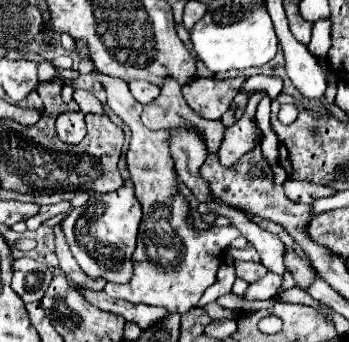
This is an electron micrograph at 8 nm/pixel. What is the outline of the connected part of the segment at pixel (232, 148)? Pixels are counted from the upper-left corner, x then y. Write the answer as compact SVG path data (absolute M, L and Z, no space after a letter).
M250 96L248 106L246 106L242 118L240 118L232 128L226 130L224 142L222 142L220 150L218 150L220 162L222 162L224 166L236 164L236 162L240 160L240 156L246 154L246 152L254 146L256 138L262 136L260 128L256 126L256 118L254 118L256 106L260 104L262 98L264 98L264 96Z

